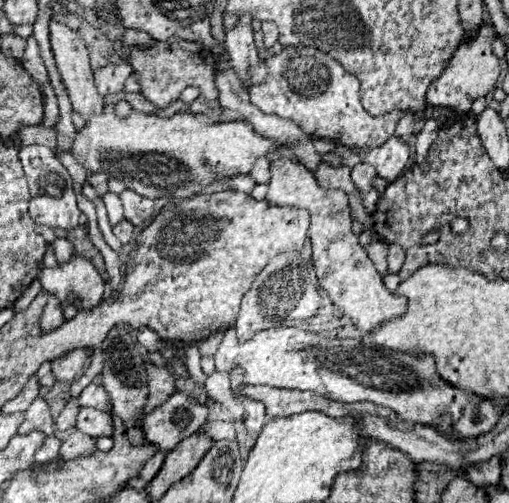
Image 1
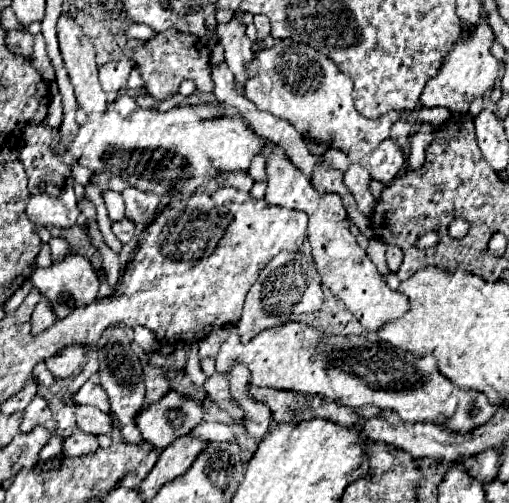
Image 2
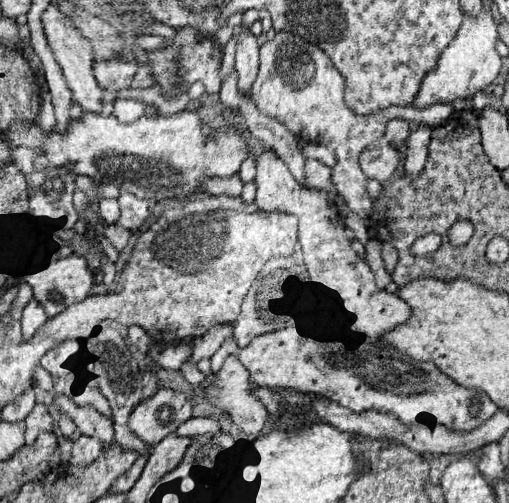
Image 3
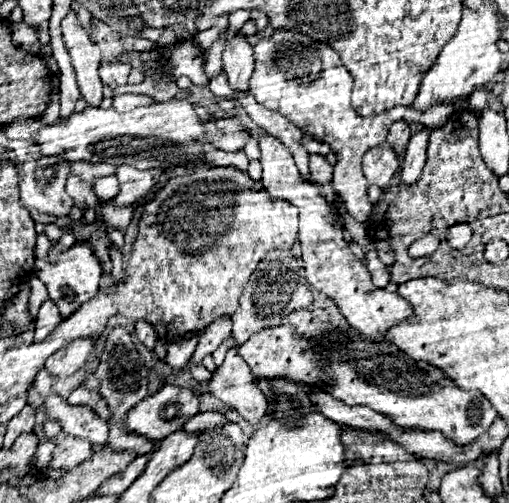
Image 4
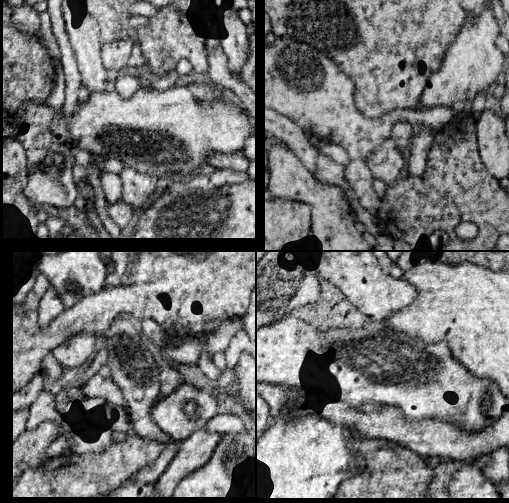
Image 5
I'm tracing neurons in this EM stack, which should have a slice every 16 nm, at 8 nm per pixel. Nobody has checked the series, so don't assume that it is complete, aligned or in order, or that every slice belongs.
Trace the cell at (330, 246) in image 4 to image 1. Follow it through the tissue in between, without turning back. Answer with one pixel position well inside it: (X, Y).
(344, 273)

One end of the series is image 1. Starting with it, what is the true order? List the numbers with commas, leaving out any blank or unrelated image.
1, 2, 5, 3, 4

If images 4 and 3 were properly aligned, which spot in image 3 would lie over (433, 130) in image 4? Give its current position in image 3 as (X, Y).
(434, 128)

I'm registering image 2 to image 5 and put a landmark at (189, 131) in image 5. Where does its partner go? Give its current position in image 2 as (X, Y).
(191, 149)

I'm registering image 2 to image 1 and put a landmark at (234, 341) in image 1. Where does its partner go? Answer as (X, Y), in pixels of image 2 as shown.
(238, 339)

